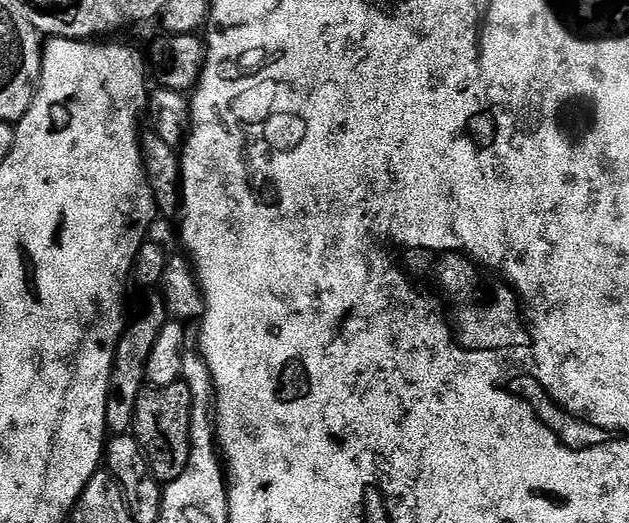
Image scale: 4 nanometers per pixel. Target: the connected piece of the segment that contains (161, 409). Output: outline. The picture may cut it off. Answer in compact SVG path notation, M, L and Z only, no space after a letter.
M185 383L160 388L144 387L137 398L135 407L135 423L133 435L136 442L143 447L143 457L151 467L160 485L165 486L177 478L185 470L189 462L189 446L191 445L191 391Z

